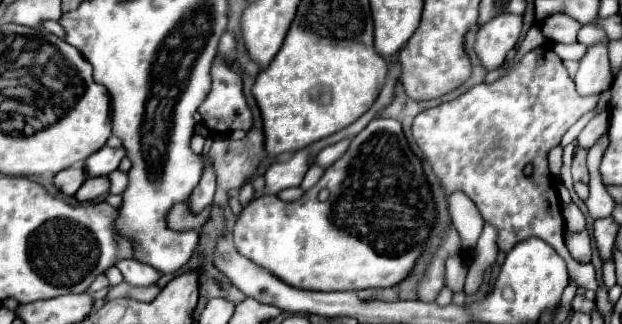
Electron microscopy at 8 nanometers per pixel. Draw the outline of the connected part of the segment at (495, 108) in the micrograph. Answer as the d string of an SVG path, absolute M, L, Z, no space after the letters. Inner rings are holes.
M537 47L529 51L521 63L511 69L505 77L501 77L495 83L481 83L469 89L467 93L459 95L453 101L445 101L437 107L421 111L413 121L413 139L421 147L425 159L431 163L435 175L441 179L447 195L453 191L463 191L467 197L473 199L473 203L479 207L479 213L487 223L497 227L499 239L497 245L501 251L511 251L517 243L539 237L545 243L549 243L567 263L569 277L577 281L581 289L597 291L597 279L593 265L581 265L577 263L563 241L565 223L561 215L561 201L553 185L549 185L547 175L547 151L555 145L559 145L563 133L589 109L595 109L599 101L599 95L581 97L575 91L575 83L569 77L561 57L547 47ZM525 163L533 163L533 175L525 177L523 167Z

